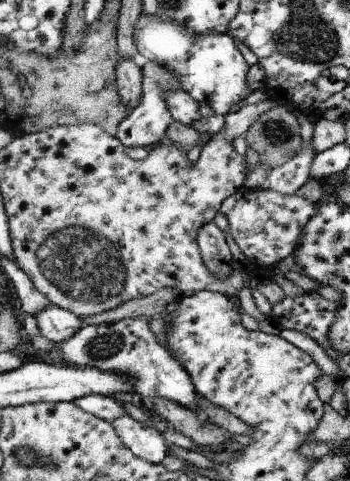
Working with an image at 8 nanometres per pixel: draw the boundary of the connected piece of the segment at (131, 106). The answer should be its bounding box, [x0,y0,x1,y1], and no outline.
[115,58,143,114]

